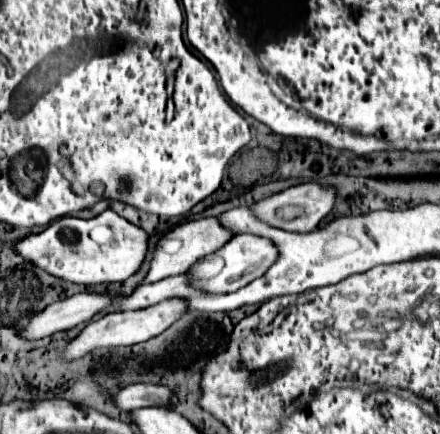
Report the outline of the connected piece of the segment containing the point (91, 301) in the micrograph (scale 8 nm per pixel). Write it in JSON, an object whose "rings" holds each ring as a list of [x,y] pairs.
{"rings":[[[76,293],[64,301],[48,305],[44,311],[36,313],[26,327],[18,331],[26,341],[44,339],[52,333],[72,329],[80,323],[88,323],[94,313],[110,305],[114,299],[112,293]]]}

